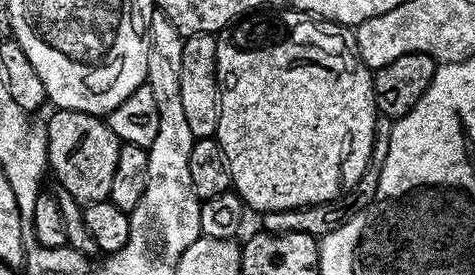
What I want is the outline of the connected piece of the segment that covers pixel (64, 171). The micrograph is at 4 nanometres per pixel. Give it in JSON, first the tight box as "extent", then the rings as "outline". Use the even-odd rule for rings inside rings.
{"extent":[45,109,123,207],"outline":[[[75,109],[53,110],[50,121],[45,122],[48,139],[48,165],[57,184],[75,197],[83,207],[107,200],[112,191],[112,175],[116,172],[116,159],[123,142],[110,130],[101,116]]]}

